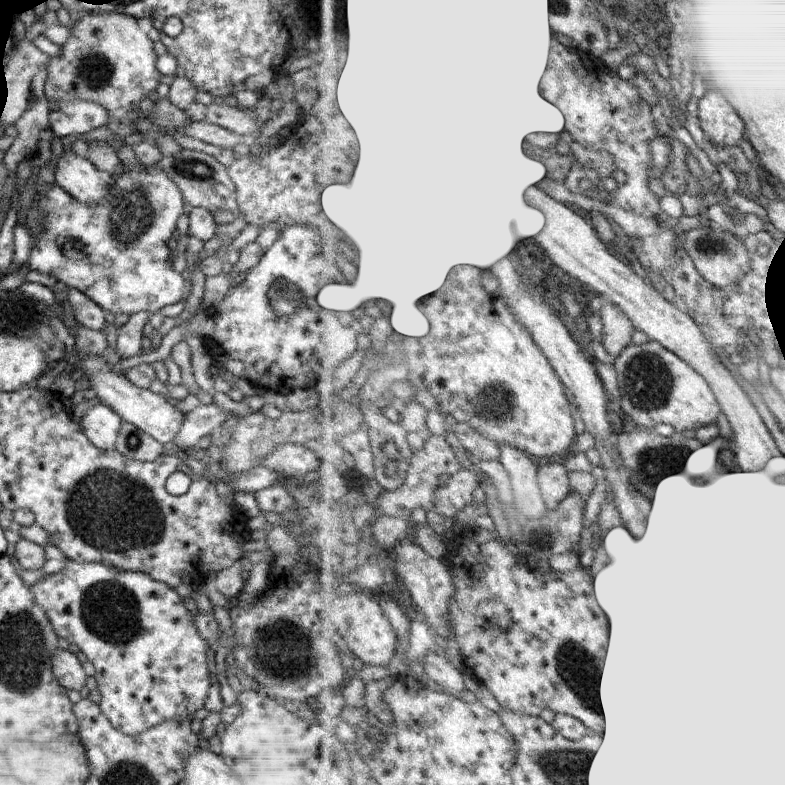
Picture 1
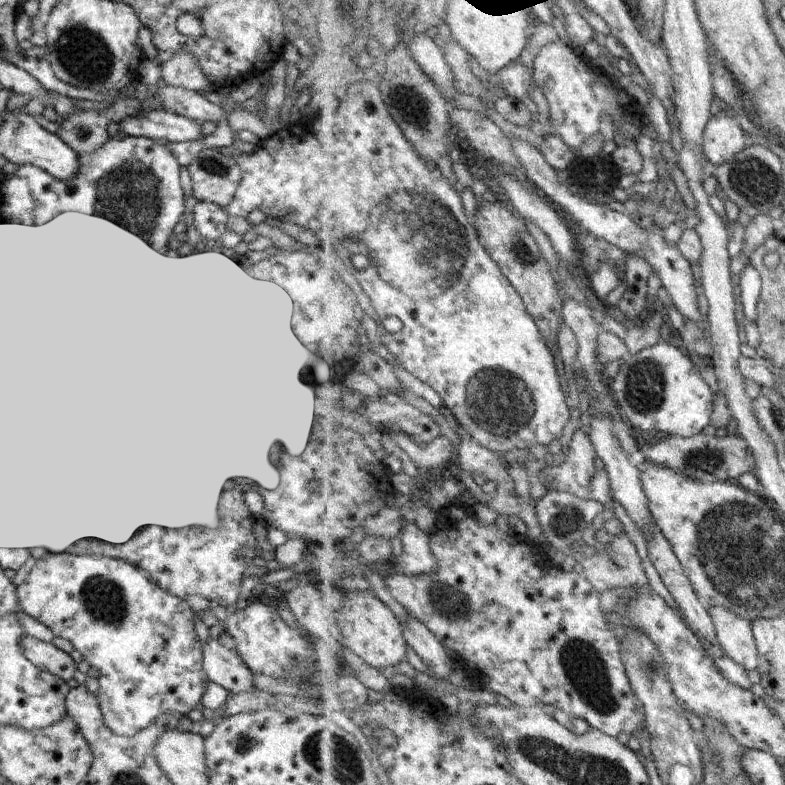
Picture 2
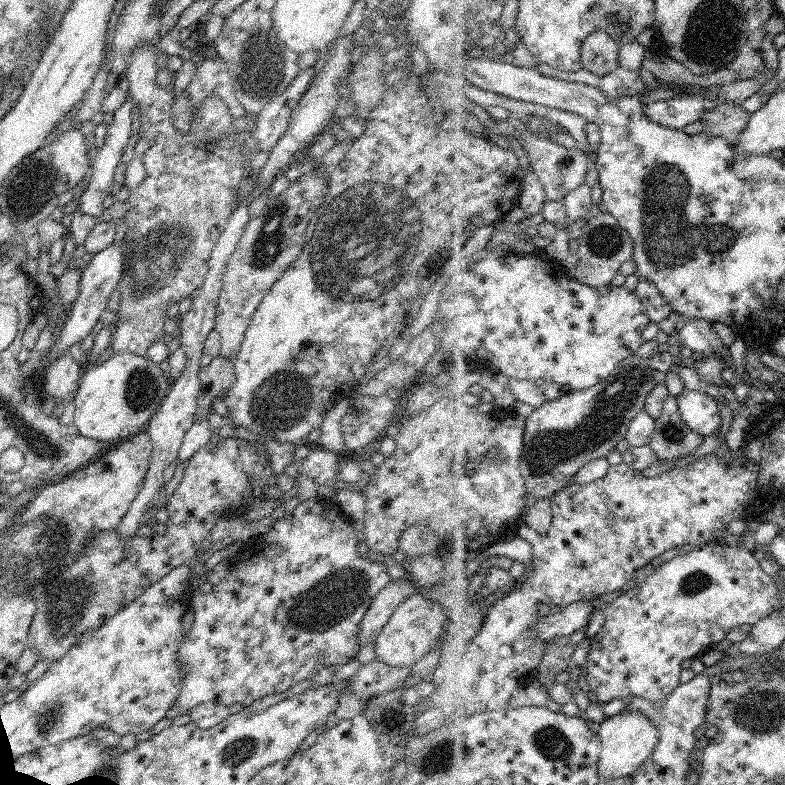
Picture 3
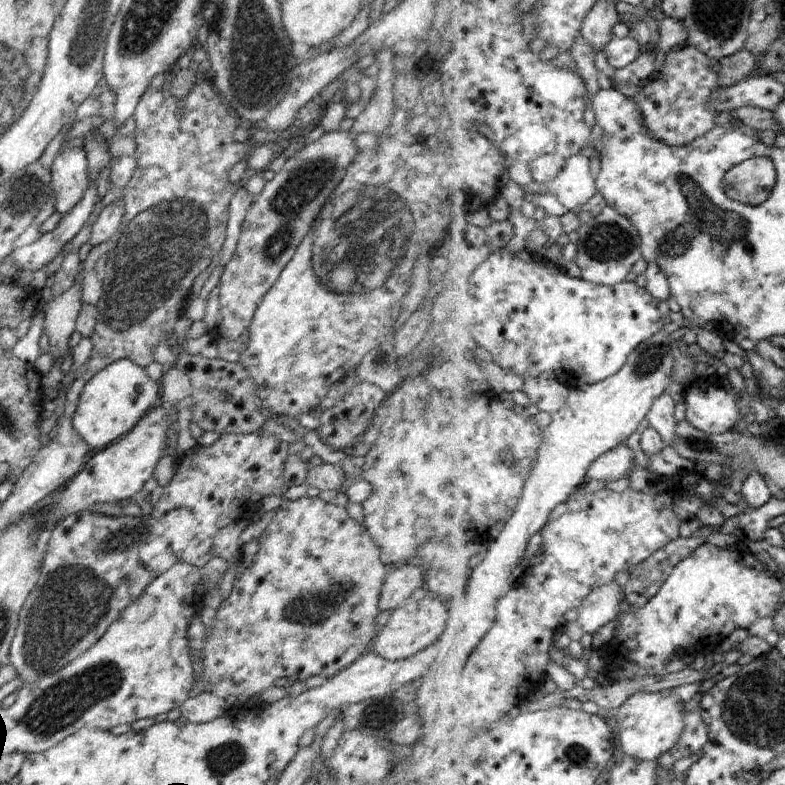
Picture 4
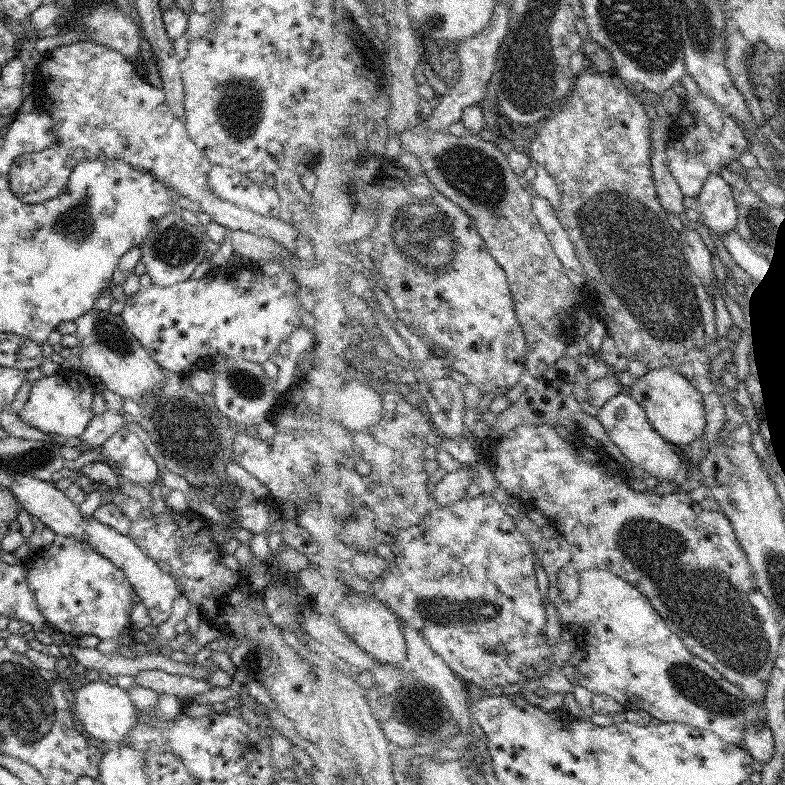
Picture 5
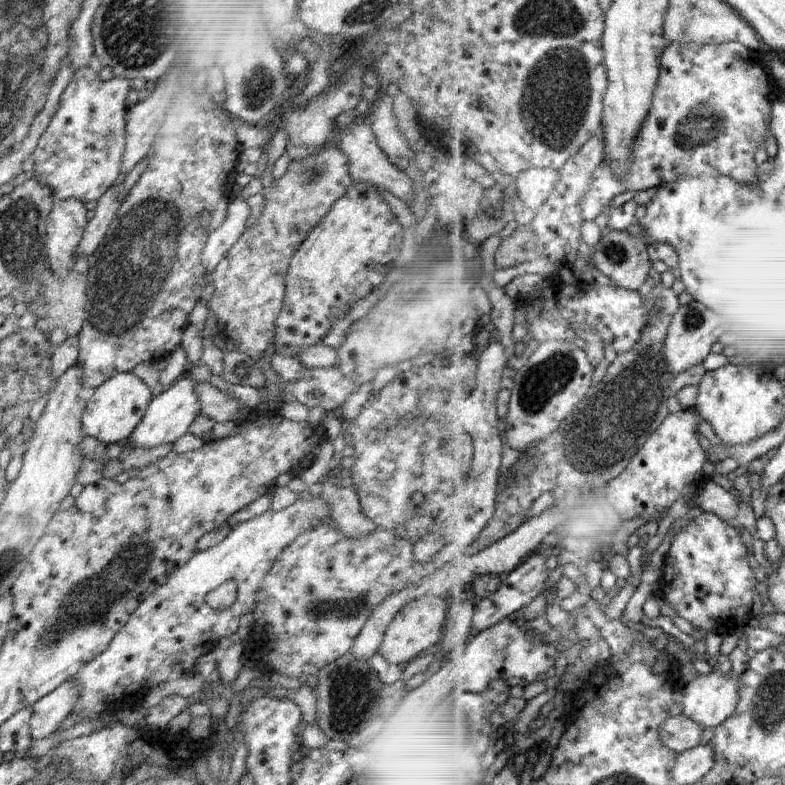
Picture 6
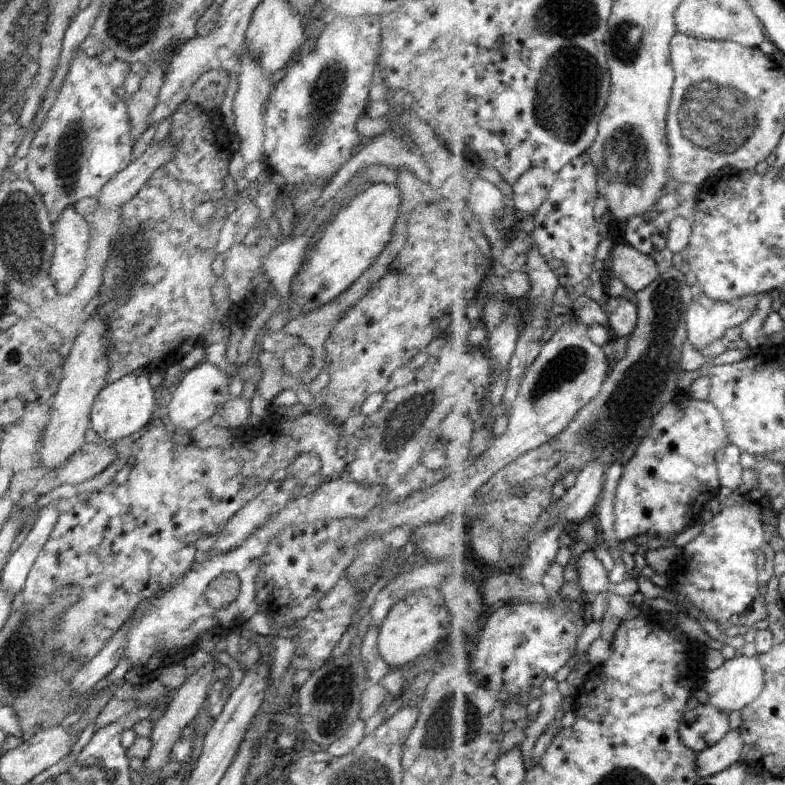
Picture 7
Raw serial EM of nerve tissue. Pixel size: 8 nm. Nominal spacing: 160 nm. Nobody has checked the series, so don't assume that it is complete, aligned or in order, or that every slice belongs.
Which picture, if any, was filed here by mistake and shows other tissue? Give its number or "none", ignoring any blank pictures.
none

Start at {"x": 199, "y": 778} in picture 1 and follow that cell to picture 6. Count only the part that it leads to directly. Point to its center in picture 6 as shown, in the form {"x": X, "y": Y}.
{"x": 712, "y": 699}

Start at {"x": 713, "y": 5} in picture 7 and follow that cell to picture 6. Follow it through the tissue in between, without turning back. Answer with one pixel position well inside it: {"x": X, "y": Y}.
{"x": 697, "y": 16}

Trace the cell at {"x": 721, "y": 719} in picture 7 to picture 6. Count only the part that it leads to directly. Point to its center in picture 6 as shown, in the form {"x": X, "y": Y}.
{"x": 682, "y": 733}

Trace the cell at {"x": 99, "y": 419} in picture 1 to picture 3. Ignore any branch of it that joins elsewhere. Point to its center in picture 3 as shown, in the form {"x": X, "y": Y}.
{"x": 702, "y": 412}

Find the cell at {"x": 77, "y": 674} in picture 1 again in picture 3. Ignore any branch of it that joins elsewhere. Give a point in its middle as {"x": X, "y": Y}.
{"x": 771, "y": 634}

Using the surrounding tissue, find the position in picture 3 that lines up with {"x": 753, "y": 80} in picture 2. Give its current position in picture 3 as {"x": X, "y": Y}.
{"x": 31, "y": 80}

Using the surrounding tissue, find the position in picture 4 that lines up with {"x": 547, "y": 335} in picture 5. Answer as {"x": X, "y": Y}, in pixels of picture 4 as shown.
{"x": 237, "y": 335}

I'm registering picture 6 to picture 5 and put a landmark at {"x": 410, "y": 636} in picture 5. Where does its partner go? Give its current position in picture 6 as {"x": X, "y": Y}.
{"x": 374, "y": 636}

